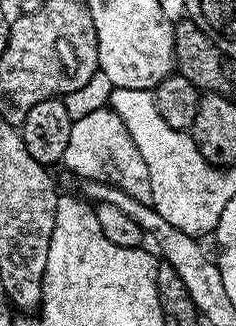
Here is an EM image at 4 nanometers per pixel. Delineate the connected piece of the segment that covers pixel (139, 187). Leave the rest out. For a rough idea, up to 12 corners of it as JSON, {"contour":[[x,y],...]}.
{"contour":[[108,106],[78,115],[63,161],[149,204],[147,166]]}

